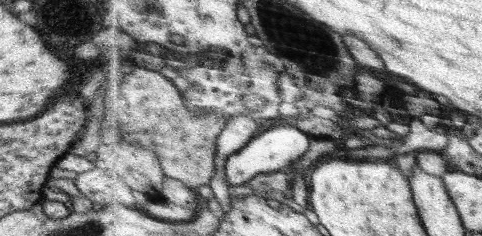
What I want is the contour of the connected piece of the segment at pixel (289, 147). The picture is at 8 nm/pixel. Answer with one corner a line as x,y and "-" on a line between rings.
283,125
283,127
275,127
267,133
253,138
250,145
234,153
227,160
227,177
232,187
242,186
255,179
262,173
273,173
274,171
287,170
287,167
293,165
295,161
299,161
311,147
312,135
303,133
297,127
291,125

